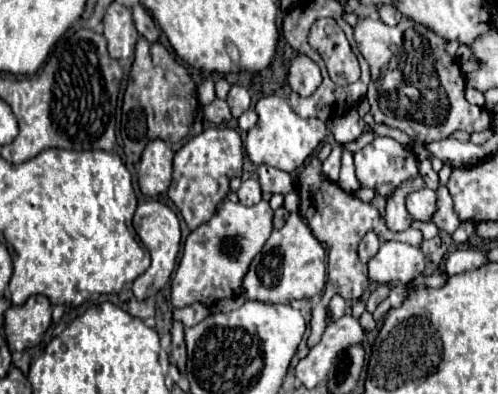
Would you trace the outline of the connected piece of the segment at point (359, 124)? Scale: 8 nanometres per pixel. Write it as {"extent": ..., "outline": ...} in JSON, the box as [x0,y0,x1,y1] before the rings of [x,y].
{"extent":[326,109,366,145],"outline":[[[350,109],[344,115],[330,119],[326,123],[326,127],[328,127],[328,131],[334,135],[334,139],[340,145],[346,145],[350,141],[356,141],[362,135],[362,131],[364,131],[366,125],[364,125],[362,117],[358,115],[358,111],[356,109]]]}

